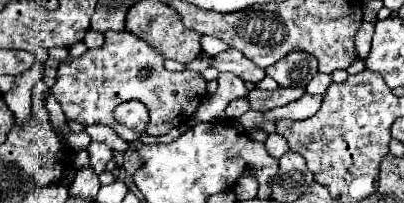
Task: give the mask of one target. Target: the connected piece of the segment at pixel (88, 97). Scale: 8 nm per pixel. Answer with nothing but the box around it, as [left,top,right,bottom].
[53,30,207,142]

